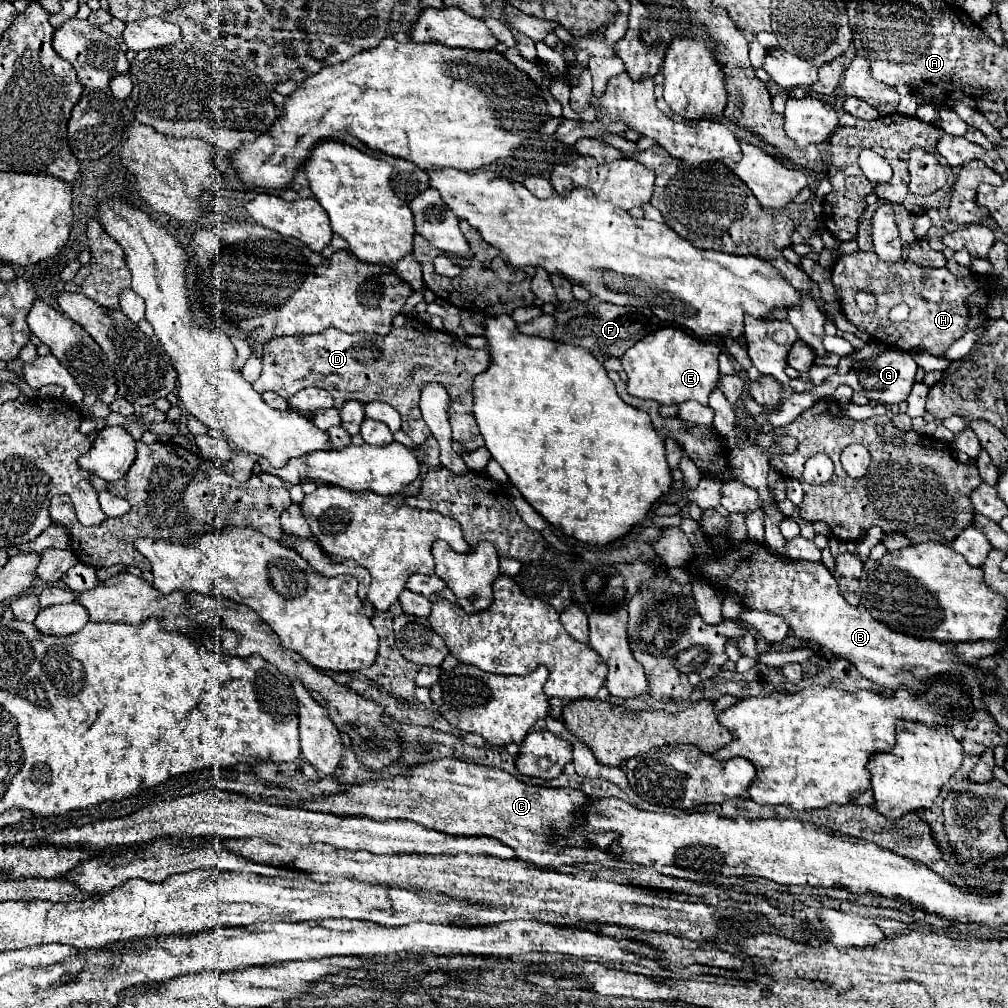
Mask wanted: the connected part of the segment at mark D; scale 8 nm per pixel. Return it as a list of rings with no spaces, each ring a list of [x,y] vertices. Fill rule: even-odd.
[[[395,324],[391,334],[345,334],[341,330],[325,330],[311,336],[279,336],[267,342],[263,348],[263,372],[253,382],[257,392],[273,390],[285,400],[295,392],[315,386],[333,390],[333,398],[341,404],[345,400],[361,402],[387,402],[401,414],[401,430],[415,442],[423,444],[429,436],[429,428],[419,410],[419,396],[425,384],[437,382],[449,394],[449,422],[453,430],[453,442],[459,442],[465,452],[473,452],[483,446],[483,438],[473,418],[471,384],[477,374],[489,368],[491,356],[487,348],[473,350],[453,334],[427,330],[417,332],[413,328]]]

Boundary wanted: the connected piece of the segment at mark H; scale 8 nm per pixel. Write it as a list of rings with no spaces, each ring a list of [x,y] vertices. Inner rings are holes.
[[[855,252],[841,256],[833,266],[831,274],[833,274],[833,284],[841,298],[843,312],[851,324],[855,324],[861,332],[869,332],[871,340],[875,342],[881,342],[897,350],[907,350],[907,352],[927,350],[935,356],[941,356],[947,350],[947,346],[951,346],[957,338],[965,334],[965,324],[967,324],[965,298],[977,290],[977,280],[975,276],[957,278],[947,268],[917,268],[915,264],[907,268],[901,266],[899,272],[897,268],[899,268],[897,262],[883,262],[875,252]],[[859,290],[871,292],[877,298],[879,308],[875,312],[865,314],[857,308],[855,294]],[[899,302],[905,302],[911,310],[909,318],[903,322],[903,332],[887,316],[891,306]]]

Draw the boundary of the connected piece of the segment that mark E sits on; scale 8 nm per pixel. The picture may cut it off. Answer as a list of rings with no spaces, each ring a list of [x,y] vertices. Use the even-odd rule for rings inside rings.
[[[665,326],[631,346],[621,356],[621,364],[629,376],[627,390],[631,396],[657,400],[659,404],[681,404],[687,400],[707,404],[707,398],[721,376],[717,356],[717,344],[697,340],[681,328]]]

